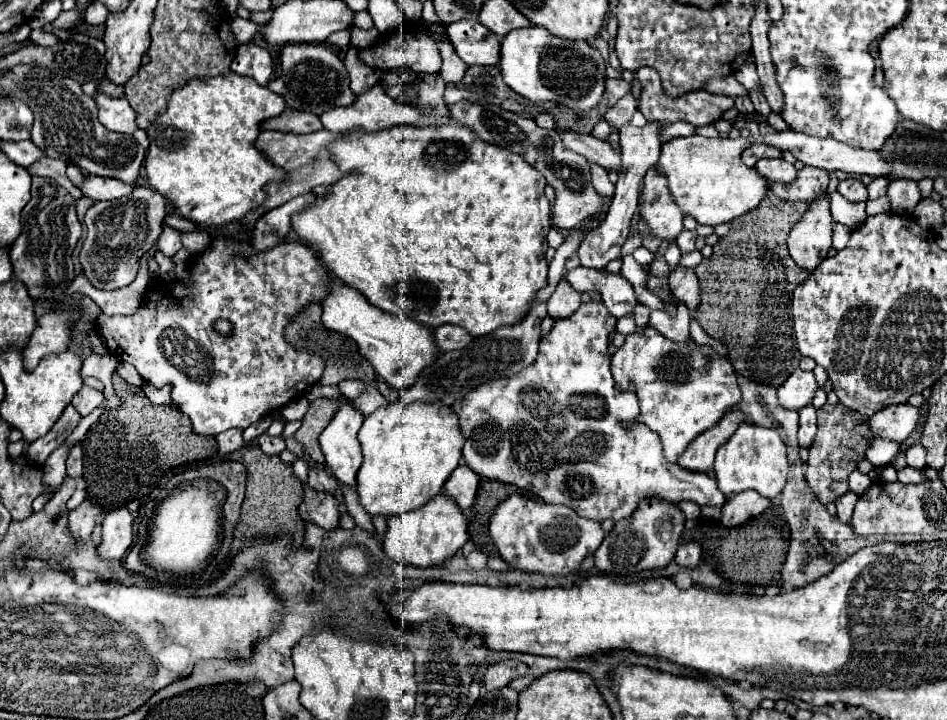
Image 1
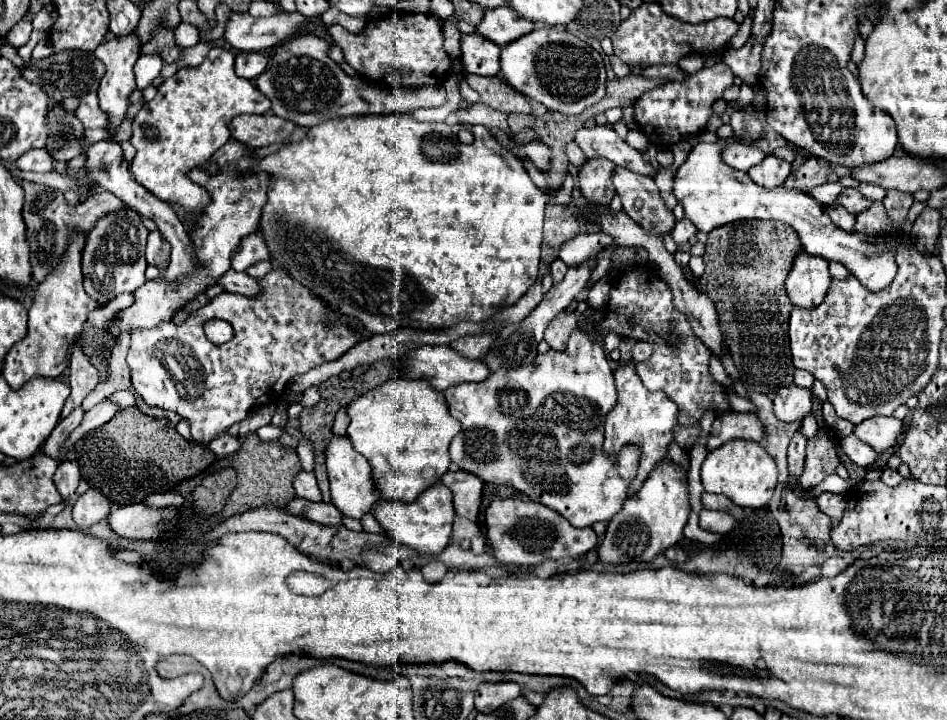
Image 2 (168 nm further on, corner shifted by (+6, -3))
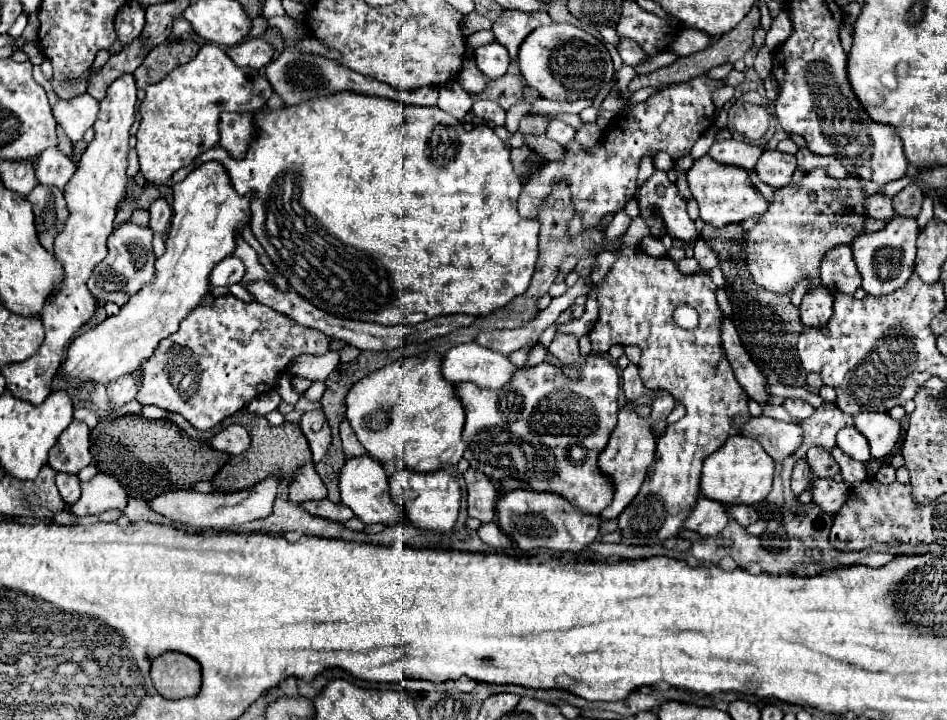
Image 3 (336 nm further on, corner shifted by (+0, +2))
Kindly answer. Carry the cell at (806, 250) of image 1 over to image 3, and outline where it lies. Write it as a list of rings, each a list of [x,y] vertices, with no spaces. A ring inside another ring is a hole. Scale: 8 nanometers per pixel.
[[[819,286],[819,290],[809,290],[803,296],[803,302],[799,306],[801,320],[805,326],[821,326],[829,322],[833,314],[833,296],[825,286]]]

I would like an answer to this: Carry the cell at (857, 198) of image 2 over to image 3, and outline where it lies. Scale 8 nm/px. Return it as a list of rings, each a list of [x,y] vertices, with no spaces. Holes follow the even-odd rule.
[[[873,194],[873,196],[865,196],[865,198],[867,198],[867,216],[883,218],[883,220],[891,220],[895,216],[889,196]]]

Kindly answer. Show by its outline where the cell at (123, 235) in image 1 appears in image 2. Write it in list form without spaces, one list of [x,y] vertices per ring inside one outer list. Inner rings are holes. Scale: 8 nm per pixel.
[[[133,209],[121,211],[121,215],[109,213],[107,217],[97,221],[89,235],[89,243],[83,251],[83,275],[85,275],[85,291],[99,305],[109,303],[121,293],[137,291],[145,283],[145,243],[149,231],[141,223],[141,215]]]

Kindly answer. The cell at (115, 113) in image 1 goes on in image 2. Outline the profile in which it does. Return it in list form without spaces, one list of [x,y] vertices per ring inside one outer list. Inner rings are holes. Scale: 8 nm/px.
[[[97,93],[83,95],[79,107],[75,109],[75,117],[83,123],[83,127],[99,127],[105,129],[105,113],[97,107]]]

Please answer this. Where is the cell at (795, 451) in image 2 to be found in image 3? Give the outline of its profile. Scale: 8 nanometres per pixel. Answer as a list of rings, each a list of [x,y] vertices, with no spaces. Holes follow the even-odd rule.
[[[805,458],[797,460],[797,464],[793,466],[793,476],[791,476],[791,488],[797,496],[805,490],[805,486],[809,486],[809,474],[811,474],[811,468],[807,466],[807,460]]]

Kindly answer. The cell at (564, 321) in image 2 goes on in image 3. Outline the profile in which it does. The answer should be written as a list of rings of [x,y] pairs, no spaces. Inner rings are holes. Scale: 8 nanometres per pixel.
[[[557,334],[549,346],[549,352],[561,360],[561,364],[575,366],[581,362],[577,336],[573,334]]]

